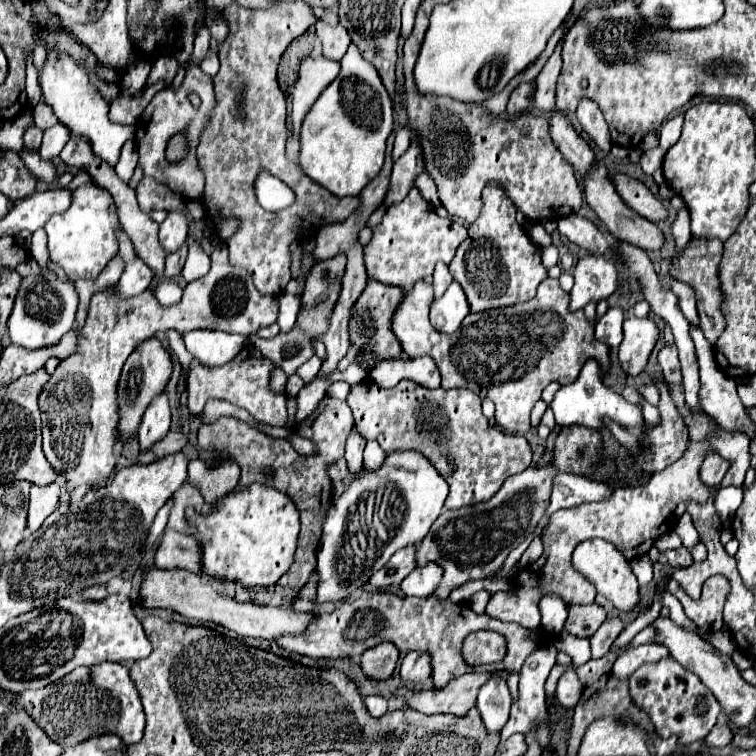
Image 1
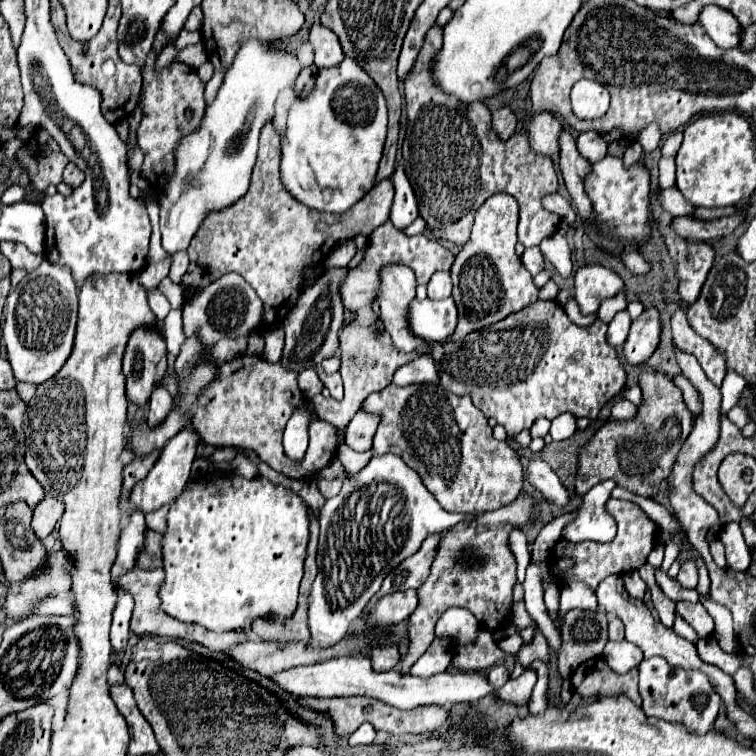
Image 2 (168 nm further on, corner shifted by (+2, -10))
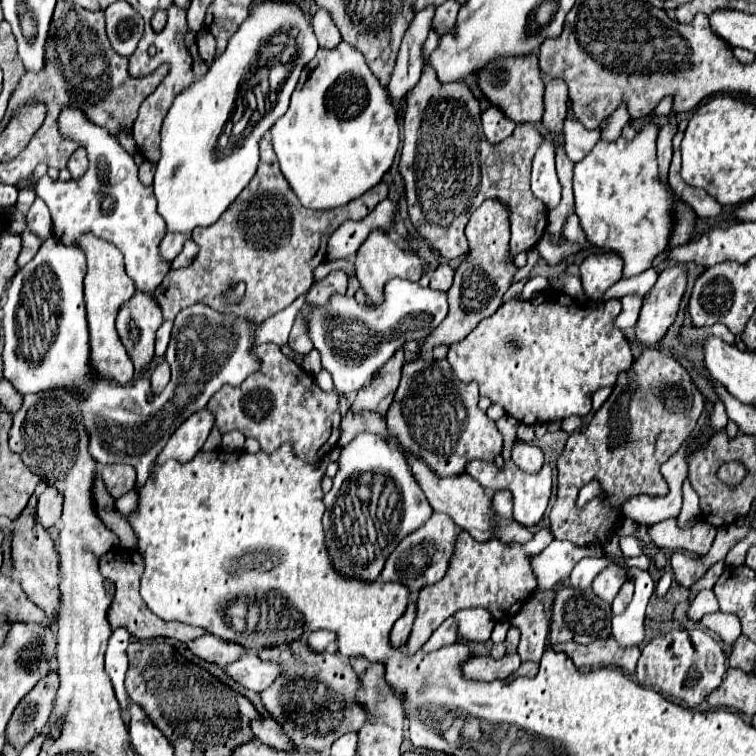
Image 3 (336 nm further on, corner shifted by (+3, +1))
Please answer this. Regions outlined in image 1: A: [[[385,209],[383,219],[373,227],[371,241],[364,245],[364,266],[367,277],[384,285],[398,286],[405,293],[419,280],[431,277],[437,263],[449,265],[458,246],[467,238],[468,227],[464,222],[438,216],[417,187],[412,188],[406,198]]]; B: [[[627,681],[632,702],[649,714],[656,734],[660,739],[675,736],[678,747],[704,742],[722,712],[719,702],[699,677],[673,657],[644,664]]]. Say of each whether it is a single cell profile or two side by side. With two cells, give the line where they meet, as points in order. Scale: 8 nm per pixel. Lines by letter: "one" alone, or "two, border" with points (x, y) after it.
A: one
B: one

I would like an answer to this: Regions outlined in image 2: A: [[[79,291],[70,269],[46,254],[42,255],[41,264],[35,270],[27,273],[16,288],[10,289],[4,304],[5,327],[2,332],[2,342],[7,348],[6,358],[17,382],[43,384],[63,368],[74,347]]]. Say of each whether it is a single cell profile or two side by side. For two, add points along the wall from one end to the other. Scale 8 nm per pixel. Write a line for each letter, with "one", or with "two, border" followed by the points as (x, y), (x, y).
A: one

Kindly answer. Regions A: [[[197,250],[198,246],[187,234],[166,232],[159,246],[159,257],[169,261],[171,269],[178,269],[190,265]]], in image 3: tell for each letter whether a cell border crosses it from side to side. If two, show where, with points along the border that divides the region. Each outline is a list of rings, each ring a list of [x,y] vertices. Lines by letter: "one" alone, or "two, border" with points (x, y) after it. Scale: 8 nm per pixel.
A: two, border (189, 236), (183, 242), (178, 254), (170, 262)

